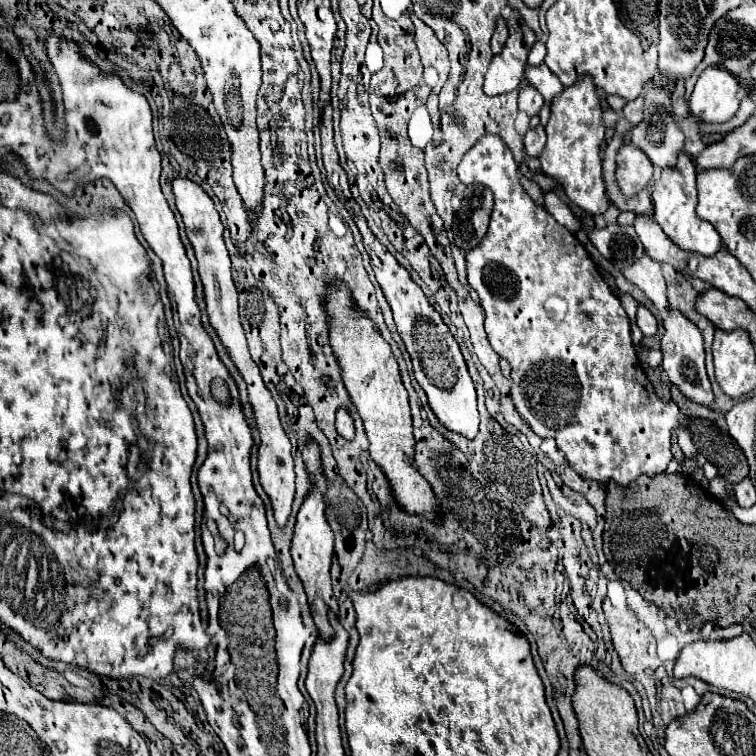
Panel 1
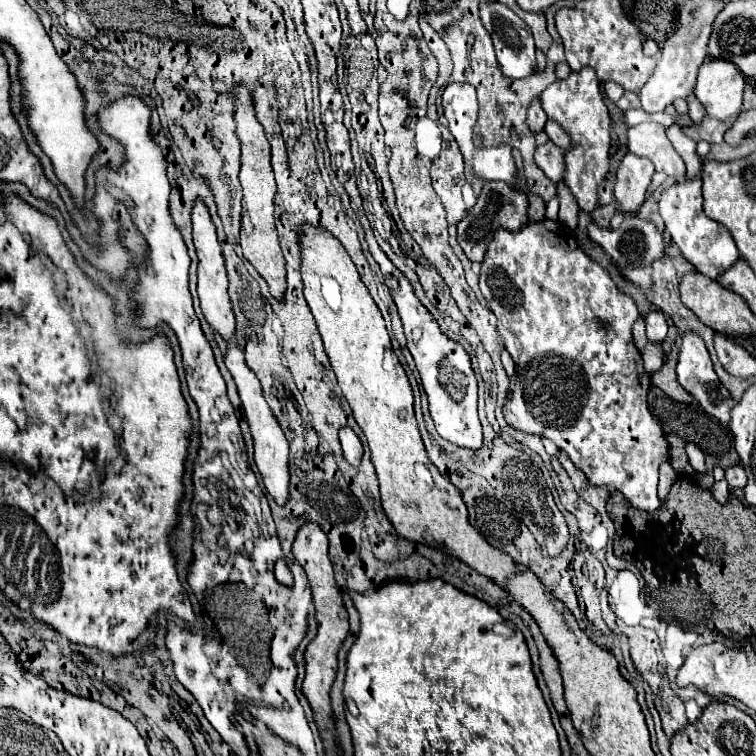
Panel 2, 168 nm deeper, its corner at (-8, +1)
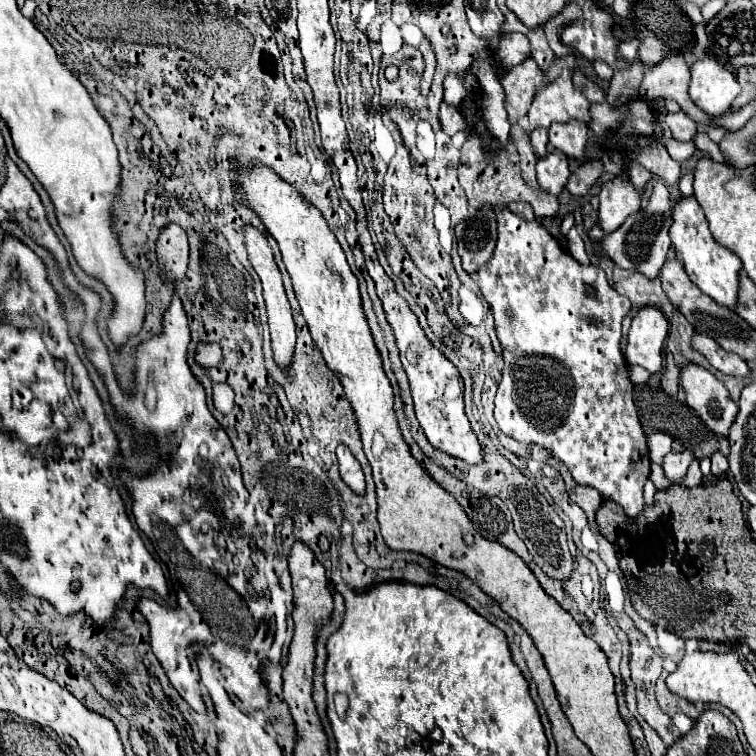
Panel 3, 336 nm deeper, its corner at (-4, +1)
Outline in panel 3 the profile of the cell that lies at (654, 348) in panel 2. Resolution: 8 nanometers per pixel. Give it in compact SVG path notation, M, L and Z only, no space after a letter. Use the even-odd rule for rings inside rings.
M628 365L628 379L632 385L644 385L648 381L650 373L646 369L640 369L638 365Z

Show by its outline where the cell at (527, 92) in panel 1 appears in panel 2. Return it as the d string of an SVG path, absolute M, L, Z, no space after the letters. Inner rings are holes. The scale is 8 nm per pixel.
M536 97L536 99L530 103L530 107L528 107L528 117L526 117L526 123L528 123L530 131L534 131L534 133L542 131L546 119L548 119L548 117L546 117L546 113L544 113L544 109L542 109L542 103L540 103L540 99Z

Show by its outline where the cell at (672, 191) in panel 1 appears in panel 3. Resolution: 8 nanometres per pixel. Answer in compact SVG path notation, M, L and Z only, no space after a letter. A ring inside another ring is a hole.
M682 197L674 205L674 223L670 229L670 239L676 249L678 259L684 263L684 269L690 281L710 295L718 305L728 309L736 309L738 303L738 275L742 271L742 261L736 253L720 247L710 235L706 215L702 213L698 201L694 197Z

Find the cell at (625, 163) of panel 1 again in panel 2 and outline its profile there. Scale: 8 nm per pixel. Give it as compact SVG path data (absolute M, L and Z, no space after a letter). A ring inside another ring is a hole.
M628 153L616 173L614 197L620 203L620 209L626 213L636 213L646 199L646 189L654 175L652 161Z

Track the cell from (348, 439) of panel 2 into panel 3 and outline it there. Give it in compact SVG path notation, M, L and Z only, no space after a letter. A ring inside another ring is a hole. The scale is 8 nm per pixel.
M340 445L336 449L338 461L340 461L340 477L342 481L356 493L356 495L364 495L366 491L366 483L364 483L364 473L360 463L356 461L356 457L352 455L352 451L346 445Z

